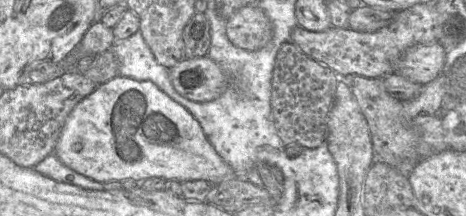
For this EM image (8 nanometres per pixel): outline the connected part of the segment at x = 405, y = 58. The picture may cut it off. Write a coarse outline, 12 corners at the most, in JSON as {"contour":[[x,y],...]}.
{"contour":[[439,42],[416,44],[396,72],[425,85],[442,71],[447,50]]}

